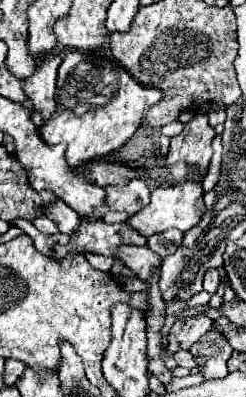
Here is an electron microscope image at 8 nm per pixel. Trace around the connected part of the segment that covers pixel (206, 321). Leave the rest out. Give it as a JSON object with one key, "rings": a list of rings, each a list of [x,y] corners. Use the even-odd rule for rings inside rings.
{"rings":[[[204,314],[194,318],[178,318],[168,332],[168,352],[176,354],[178,350],[190,350],[192,344],[200,340],[202,334],[206,334],[212,326],[212,320]]]}

